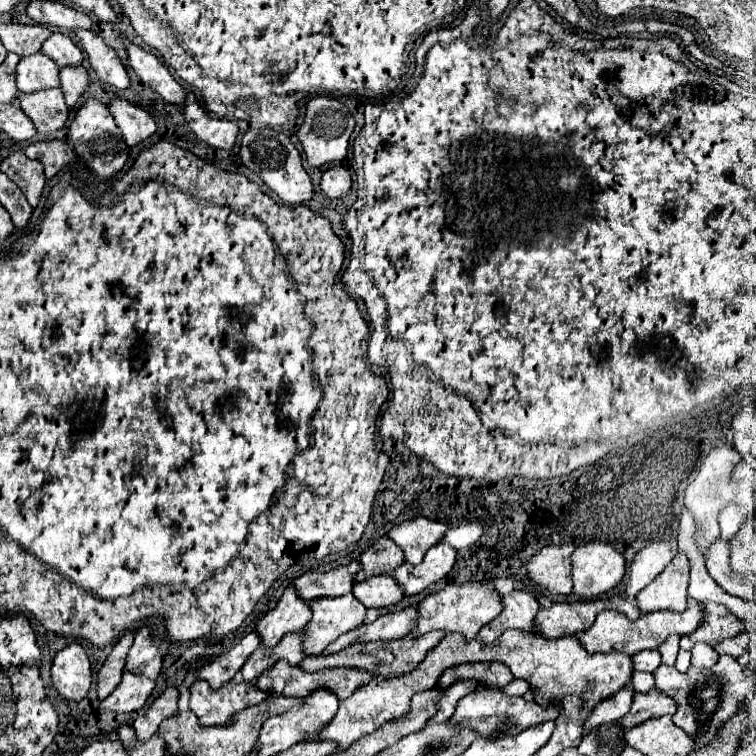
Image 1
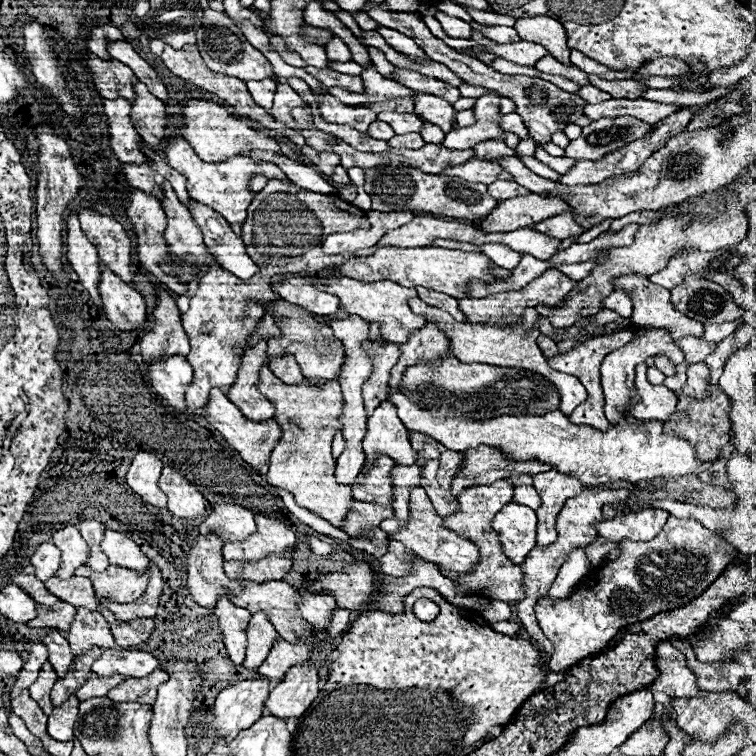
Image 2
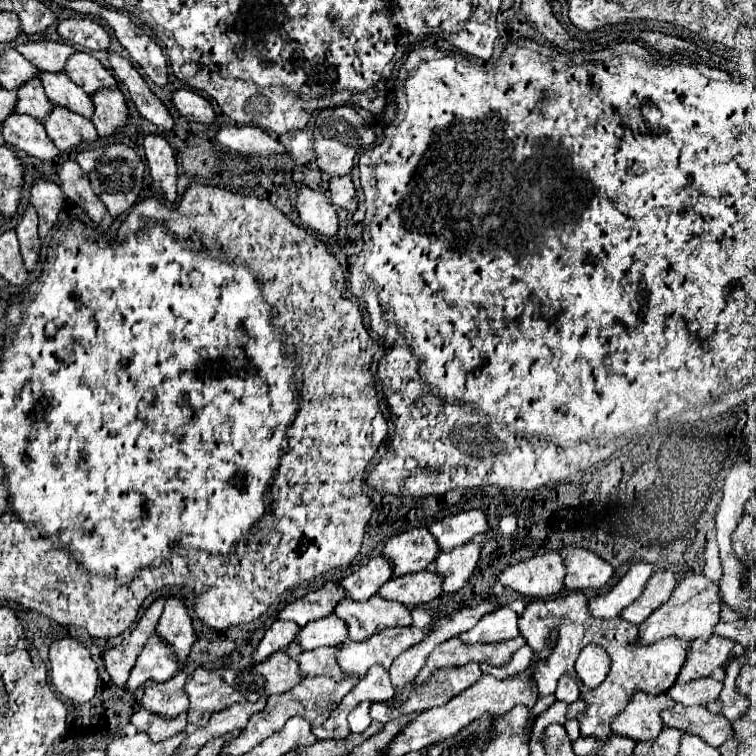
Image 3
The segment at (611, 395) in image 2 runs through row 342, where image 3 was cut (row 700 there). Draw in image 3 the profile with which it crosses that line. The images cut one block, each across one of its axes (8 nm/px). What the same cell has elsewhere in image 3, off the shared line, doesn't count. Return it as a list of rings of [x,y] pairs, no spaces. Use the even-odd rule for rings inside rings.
[[[636,692],[632,694],[632,700],[628,706],[612,720],[614,734],[628,736],[632,740],[652,740],[660,734],[664,728],[664,722],[660,718],[660,710],[672,708],[676,702],[670,698],[668,692],[664,694],[646,694]]]

